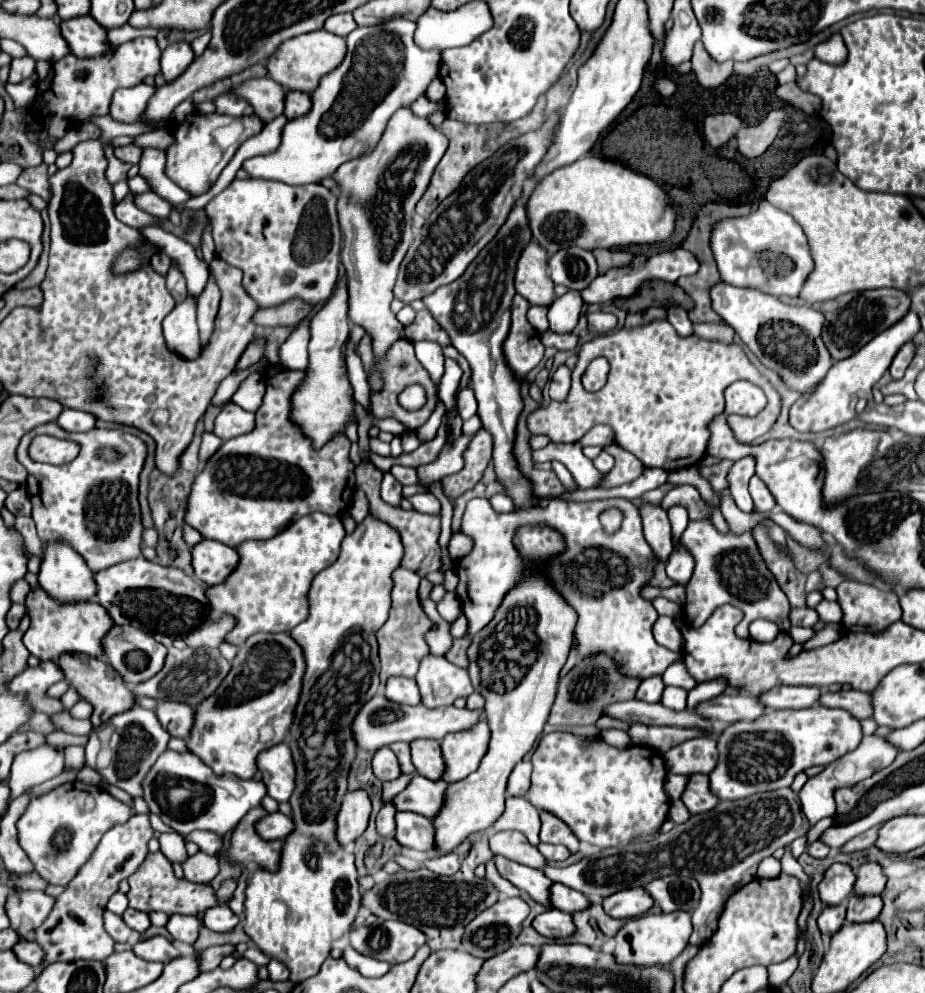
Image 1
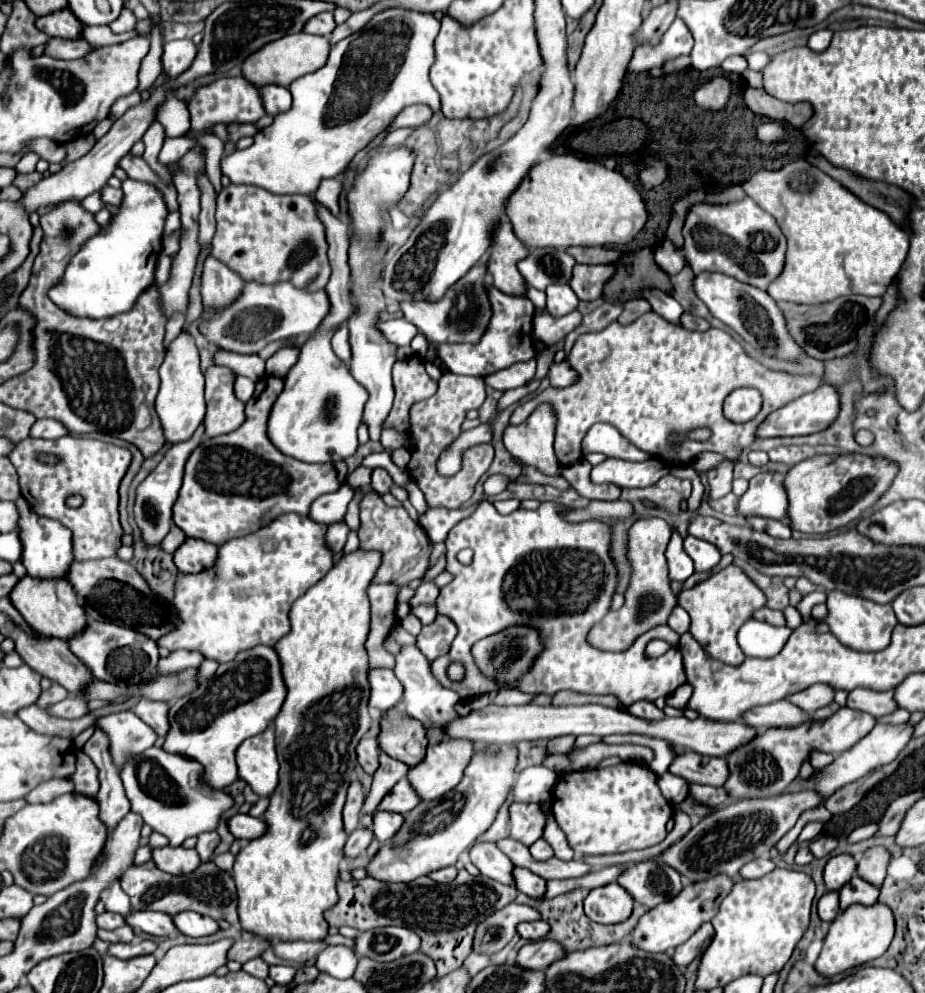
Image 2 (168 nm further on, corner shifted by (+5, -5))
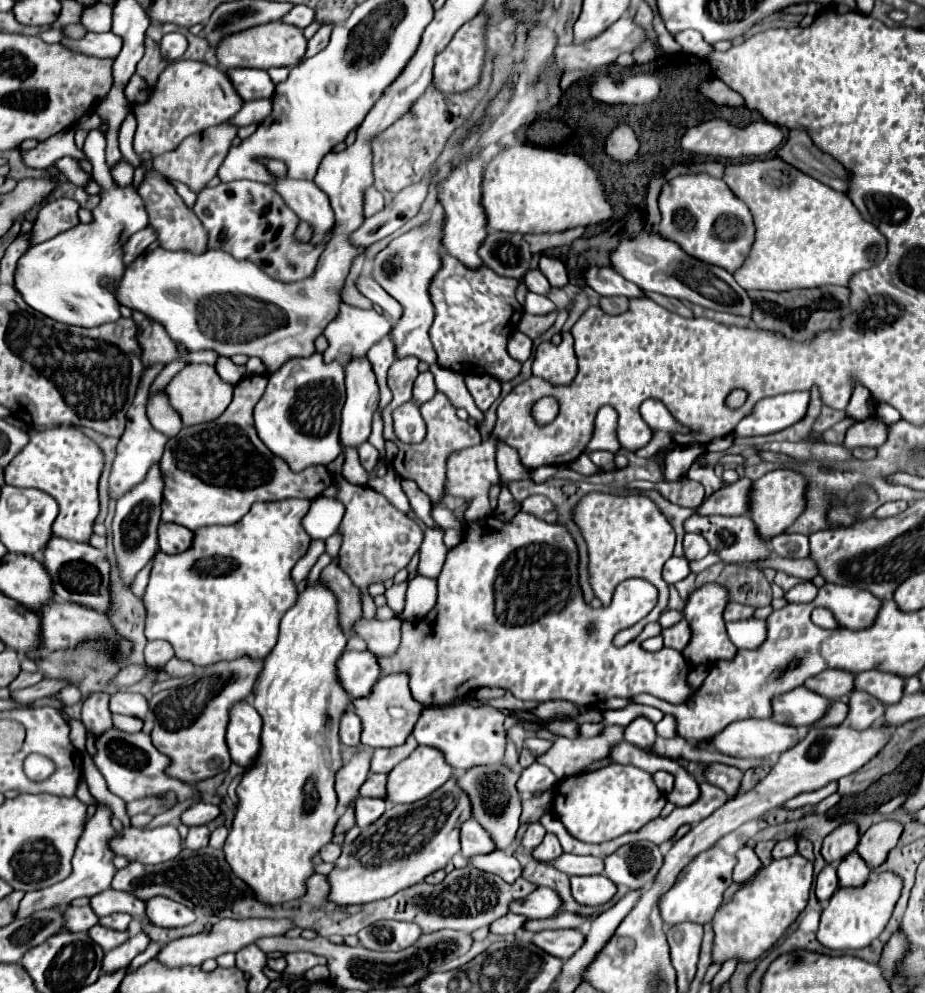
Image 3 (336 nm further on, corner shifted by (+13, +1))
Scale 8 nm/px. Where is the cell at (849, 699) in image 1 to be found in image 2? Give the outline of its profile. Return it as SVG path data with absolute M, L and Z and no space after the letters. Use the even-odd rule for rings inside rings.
M855 688L849 692L847 706L853 710L869 712L875 718L883 718L883 716L893 714L897 710L893 690L877 692L877 690L867 690L867 688Z

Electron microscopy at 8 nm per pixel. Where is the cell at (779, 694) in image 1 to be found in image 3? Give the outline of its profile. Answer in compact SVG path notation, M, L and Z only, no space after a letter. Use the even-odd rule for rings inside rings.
M827 670L827 672L821 672L819 676L805 680L803 686L819 696L837 700L843 694L851 694L851 674L839 672L839 670Z

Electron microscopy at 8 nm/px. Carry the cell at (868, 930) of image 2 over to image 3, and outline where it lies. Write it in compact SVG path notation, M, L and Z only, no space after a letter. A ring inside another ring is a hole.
M881 872L881 874L875 874L861 888L839 888L821 912L817 940L825 948L839 950L839 952L867 948L885 930L885 926L893 914L895 902L899 900L901 886L903 886L903 882L899 876L895 876L891 872Z

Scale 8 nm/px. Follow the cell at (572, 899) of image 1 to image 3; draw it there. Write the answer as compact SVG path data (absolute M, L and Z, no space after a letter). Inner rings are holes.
M497 850L495 854L491 852L487 856L471 858L471 864L479 866L485 872L499 874L499 878L503 878L505 882L515 882L517 878L521 878L521 872L523 872L519 860L513 854L503 852L503 850Z

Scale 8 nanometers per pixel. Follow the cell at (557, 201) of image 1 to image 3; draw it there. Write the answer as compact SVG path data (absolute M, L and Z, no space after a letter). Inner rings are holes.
M530 143L515 144L515 146L503 146L503 152L497 154L485 168L485 176L483 176L483 208L487 212L487 224L489 230L503 230L503 232L519 232L519 234L549 234L549 232L565 232L571 228L587 228L587 226L595 226L601 224L605 220L611 220L615 214L613 204L607 200L605 194L605 186L601 184L597 172L587 164L587 160L583 160L579 154L561 154L555 150L538 147Z

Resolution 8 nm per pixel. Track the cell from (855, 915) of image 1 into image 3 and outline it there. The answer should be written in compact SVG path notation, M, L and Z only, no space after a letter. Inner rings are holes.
M851 852L843 862L837 866L837 876L839 876L839 888L861 888L869 880L871 868L859 858L857 852Z

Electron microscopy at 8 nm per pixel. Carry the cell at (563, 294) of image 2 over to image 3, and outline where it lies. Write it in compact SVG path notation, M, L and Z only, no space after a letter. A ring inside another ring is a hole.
M531 270L531 272L527 272L527 276L525 276L523 282L525 282L527 288L529 288L531 292L535 292L535 294L547 294L547 292L551 290L551 284L549 284L549 280L543 276L541 270Z

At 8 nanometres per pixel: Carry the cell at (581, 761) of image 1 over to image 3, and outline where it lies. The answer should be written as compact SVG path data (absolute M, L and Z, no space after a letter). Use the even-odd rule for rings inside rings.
M609 764L595 772L561 780L553 798L553 810L573 838L587 844L599 844L627 832L637 832L659 816L665 802L665 796L659 792L649 772L635 766Z

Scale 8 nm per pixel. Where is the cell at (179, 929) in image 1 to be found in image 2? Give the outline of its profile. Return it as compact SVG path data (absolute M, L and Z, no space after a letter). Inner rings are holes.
M141 910L141 912L131 912L123 918L129 926L139 928L141 932L151 934L151 936L173 936L173 934L177 934L175 924L171 922L171 916L167 916L163 912Z

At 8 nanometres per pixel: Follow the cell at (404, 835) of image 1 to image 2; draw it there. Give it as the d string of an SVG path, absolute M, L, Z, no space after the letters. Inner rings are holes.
M381 810L373 812L373 834L381 844L389 842L395 836L395 832L399 830L401 824L403 824L403 816L401 814L381 812Z

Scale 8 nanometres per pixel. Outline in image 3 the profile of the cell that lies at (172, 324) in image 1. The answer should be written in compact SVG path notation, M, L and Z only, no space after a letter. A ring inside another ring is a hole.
M157 390L147 400L147 418L159 432L163 432L169 438L177 436L183 428L181 414L175 408L171 408L165 390Z

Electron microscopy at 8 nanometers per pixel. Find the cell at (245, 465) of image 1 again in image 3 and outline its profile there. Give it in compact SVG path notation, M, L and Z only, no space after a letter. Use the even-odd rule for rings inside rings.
M245 376L235 386L233 402L227 412L213 422L183 428L179 436L169 438L161 458L165 476L165 496L161 506L163 522L173 522L193 532L203 526L237 524L257 500L313 500L331 484L331 474L325 466L321 466L321 476L317 466L309 466L315 474L309 474L309 470L293 472L285 460L267 450L259 440L253 426L253 408L263 396L265 386L267 376Z

